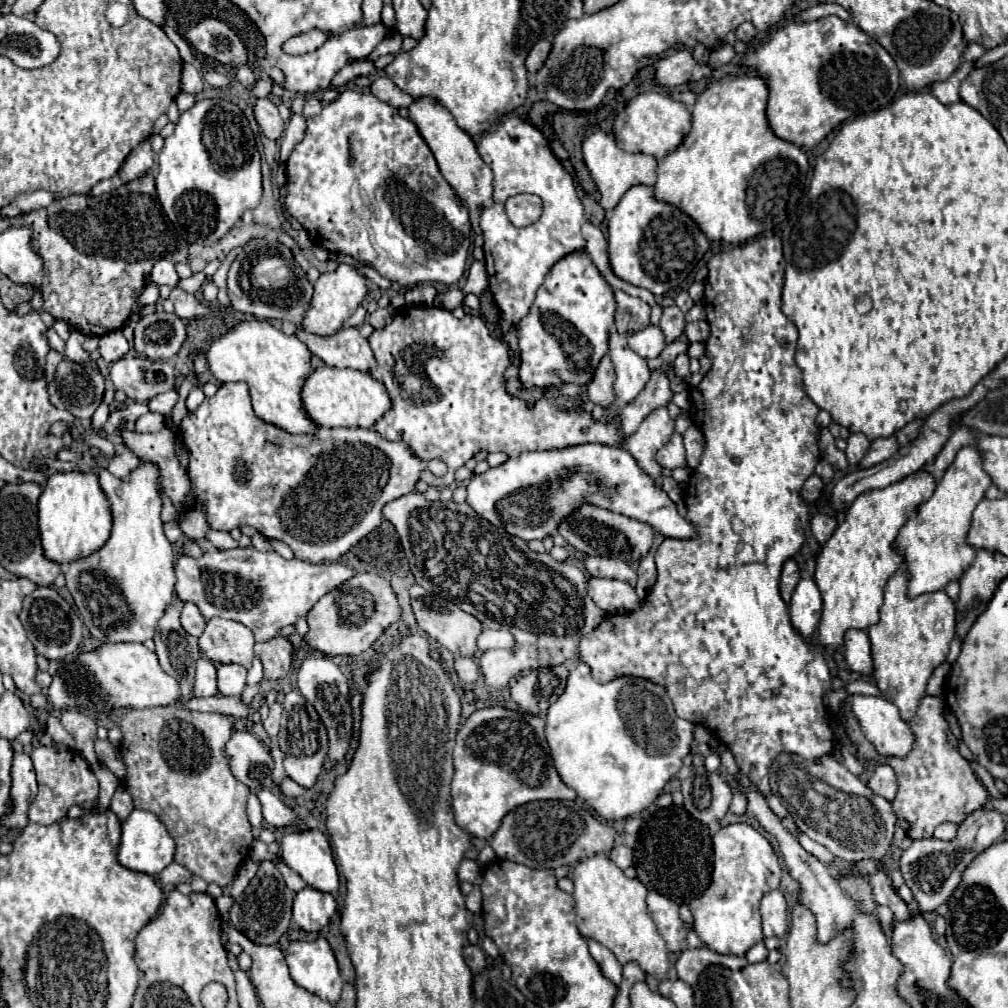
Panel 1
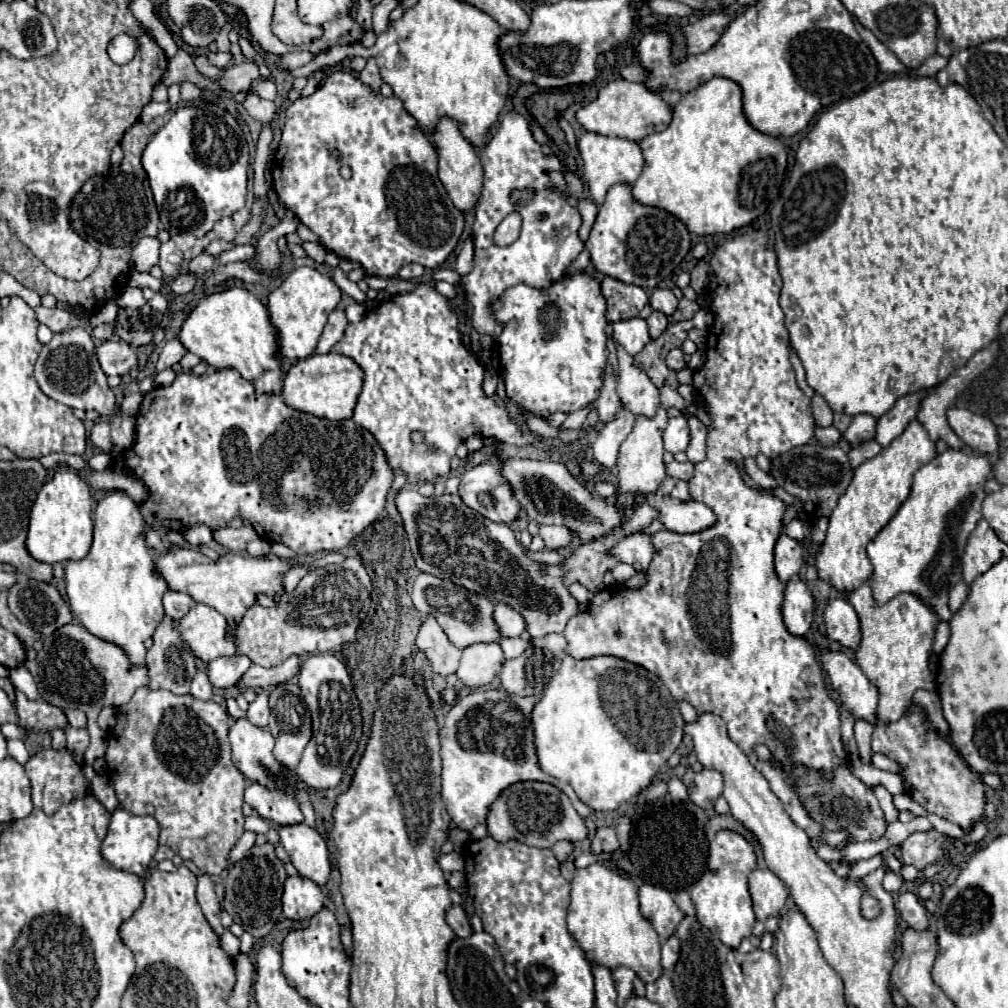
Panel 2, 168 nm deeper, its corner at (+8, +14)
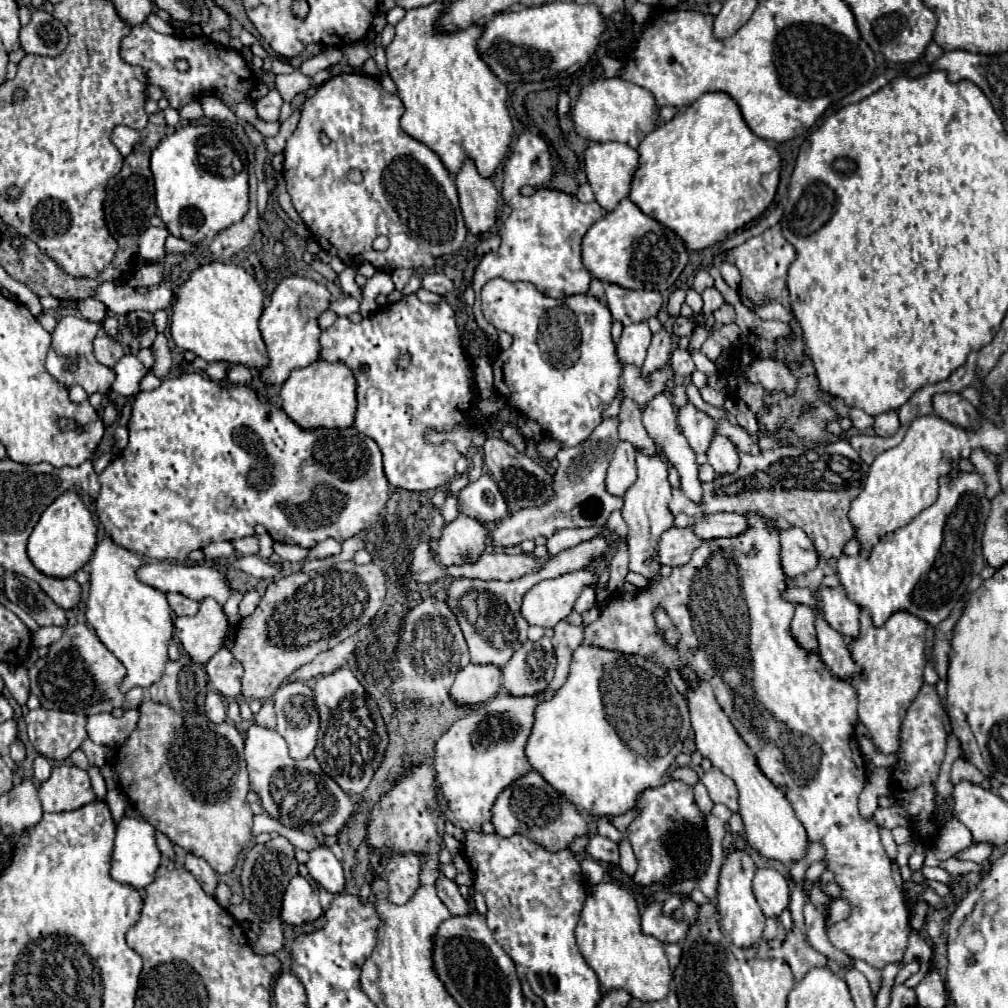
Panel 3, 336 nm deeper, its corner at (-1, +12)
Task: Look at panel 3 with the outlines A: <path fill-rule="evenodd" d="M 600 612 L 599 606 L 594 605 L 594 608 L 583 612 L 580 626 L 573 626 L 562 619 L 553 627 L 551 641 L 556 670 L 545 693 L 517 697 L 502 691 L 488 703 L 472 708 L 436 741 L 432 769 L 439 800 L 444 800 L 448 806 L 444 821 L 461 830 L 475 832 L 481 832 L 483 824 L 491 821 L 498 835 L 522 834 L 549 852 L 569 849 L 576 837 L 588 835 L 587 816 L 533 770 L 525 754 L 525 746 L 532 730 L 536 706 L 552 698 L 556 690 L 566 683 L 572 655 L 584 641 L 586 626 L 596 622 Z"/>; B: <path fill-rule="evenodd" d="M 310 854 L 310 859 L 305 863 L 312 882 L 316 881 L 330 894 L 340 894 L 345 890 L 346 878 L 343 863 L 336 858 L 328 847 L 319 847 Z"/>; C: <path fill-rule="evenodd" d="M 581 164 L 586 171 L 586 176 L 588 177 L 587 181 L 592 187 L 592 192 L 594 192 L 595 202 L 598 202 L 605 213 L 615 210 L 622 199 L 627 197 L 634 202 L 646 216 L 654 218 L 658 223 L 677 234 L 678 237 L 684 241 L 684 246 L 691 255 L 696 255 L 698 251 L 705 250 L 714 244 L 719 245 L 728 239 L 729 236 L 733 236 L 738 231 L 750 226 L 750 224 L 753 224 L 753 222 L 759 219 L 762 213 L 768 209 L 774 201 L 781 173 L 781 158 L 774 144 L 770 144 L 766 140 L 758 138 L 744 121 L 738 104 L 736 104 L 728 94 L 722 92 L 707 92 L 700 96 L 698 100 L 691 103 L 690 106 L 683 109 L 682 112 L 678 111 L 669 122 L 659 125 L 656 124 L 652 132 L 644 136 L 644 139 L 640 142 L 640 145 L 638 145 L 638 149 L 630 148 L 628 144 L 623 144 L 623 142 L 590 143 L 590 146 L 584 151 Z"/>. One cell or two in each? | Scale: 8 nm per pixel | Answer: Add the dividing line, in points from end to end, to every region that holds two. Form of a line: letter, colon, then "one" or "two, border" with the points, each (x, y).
A: two, border (532, 770), (530, 769), (514, 779), (495, 798), (490, 808), (491, 820)
B: one
C: two, border (637, 149), (637, 165), (631, 176), (627, 197)

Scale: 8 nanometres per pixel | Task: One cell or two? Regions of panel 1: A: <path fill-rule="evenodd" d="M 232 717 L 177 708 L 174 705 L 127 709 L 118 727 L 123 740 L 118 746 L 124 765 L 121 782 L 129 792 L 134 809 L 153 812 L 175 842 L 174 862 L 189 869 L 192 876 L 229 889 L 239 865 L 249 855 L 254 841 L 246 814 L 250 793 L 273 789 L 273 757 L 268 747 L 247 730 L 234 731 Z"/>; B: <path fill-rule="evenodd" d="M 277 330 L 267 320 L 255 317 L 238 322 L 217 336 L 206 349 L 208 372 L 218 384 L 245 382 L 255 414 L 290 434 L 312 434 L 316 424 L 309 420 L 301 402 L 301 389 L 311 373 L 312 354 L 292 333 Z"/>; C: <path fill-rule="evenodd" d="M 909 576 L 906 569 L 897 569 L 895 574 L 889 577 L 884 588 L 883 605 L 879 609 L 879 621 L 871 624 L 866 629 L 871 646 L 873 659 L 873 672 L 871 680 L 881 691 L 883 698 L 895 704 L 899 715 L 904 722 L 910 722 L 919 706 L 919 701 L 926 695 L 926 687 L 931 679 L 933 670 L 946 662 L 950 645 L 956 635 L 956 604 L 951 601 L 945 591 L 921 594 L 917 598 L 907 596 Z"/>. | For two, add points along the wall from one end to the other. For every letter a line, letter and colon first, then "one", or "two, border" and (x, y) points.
A: two, border (233, 730), (225, 744), (228, 766), (230, 771), (250, 792)
B: one
C: one

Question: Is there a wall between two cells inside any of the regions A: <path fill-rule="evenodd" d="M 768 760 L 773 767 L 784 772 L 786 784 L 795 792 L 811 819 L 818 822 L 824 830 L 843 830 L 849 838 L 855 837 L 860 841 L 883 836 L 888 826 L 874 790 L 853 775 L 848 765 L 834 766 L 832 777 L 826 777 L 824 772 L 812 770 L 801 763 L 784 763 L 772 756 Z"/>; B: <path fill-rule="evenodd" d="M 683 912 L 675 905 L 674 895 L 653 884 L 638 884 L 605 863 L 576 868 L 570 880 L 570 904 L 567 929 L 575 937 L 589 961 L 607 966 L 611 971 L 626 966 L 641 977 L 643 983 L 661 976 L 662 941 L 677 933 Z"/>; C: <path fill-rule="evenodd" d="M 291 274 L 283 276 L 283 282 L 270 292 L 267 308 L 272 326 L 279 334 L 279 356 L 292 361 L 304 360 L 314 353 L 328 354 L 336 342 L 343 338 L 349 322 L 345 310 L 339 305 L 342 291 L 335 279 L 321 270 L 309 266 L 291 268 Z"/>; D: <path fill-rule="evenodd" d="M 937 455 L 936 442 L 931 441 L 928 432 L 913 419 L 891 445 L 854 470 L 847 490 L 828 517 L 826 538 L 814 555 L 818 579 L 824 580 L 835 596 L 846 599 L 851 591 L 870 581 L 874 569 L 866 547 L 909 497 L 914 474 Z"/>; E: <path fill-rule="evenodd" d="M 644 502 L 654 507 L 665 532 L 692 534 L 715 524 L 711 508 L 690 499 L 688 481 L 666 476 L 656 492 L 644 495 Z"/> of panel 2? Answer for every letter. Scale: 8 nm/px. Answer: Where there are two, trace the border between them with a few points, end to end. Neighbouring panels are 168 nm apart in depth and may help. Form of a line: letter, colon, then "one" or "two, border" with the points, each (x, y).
A: one
B: two, border (639, 884), (637, 893), (640, 912), (654, 927), (654, 930), (662, 940)
C: two, border (338, 307), (327, 316), (314, 352)
D: one
E: two, border (655, 492), (667, 494), (677, 500), (690, 500)

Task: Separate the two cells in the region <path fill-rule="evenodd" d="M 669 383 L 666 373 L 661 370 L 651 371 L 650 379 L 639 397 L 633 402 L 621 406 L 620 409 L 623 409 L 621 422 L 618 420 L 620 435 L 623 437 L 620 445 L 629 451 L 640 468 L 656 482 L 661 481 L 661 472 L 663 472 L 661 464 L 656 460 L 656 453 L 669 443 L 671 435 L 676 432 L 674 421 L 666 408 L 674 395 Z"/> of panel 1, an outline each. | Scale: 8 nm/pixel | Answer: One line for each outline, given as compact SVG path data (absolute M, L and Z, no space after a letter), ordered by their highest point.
M661 370L651 371L650 379L639 397L621 406L623 412L621 412L621 422L618 420L618 424L623 438L634 435L651 412L656 408L666 407L671 402L674 392L669 383L666 373Z
M666 407L656 408L643 420L634 435L623 438L620 443L635 458L640 468L656 482L661 481L663 472L661 464L656 460L656 453L669 443L671 435L676 432L674 421L669 415Z

